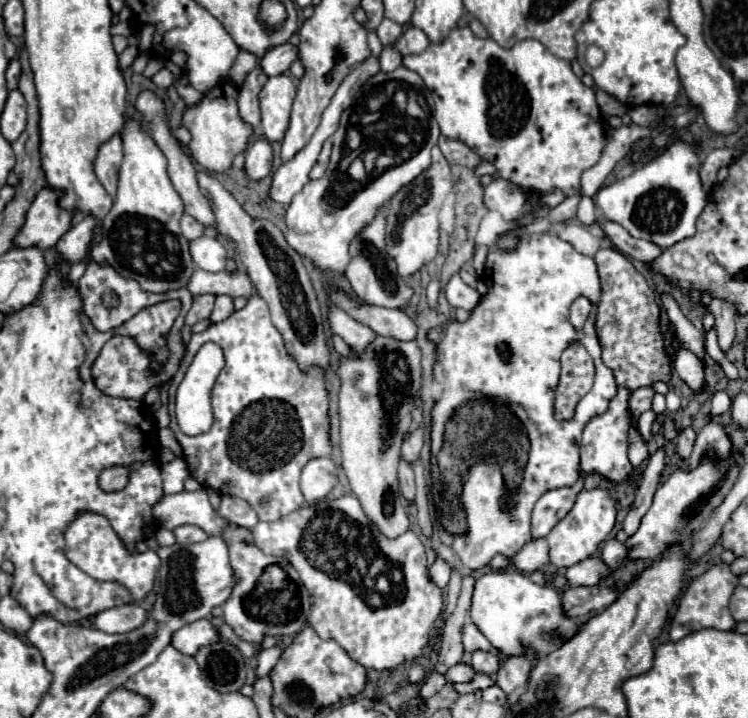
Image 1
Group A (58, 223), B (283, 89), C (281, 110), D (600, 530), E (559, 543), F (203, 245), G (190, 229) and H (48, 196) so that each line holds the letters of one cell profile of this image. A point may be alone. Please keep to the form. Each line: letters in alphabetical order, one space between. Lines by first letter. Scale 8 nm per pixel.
A H
B C
D E
F
G

